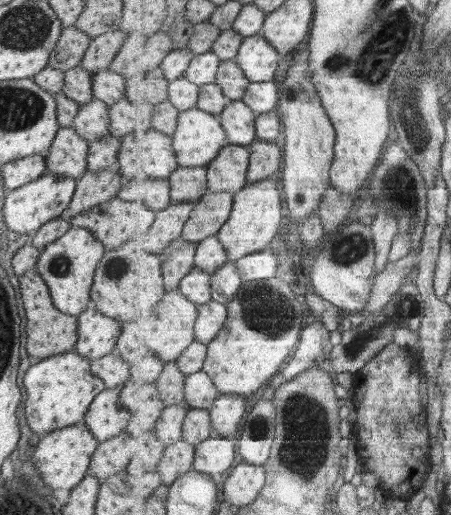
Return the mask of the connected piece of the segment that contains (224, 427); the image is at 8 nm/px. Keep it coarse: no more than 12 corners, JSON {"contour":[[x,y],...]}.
{"contour":[[223,394],[212,407],[219,435],[235,438],[249,415],[248,397]]}

